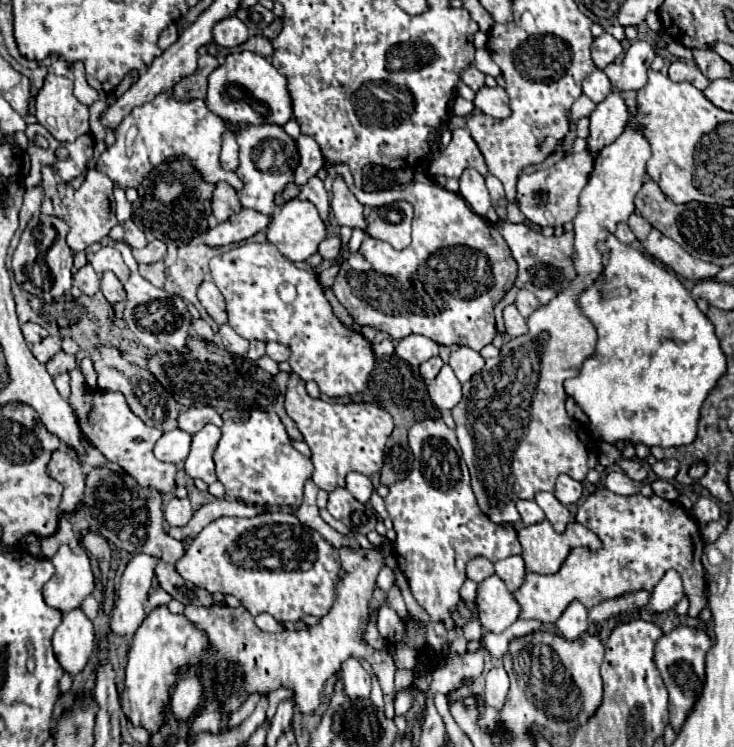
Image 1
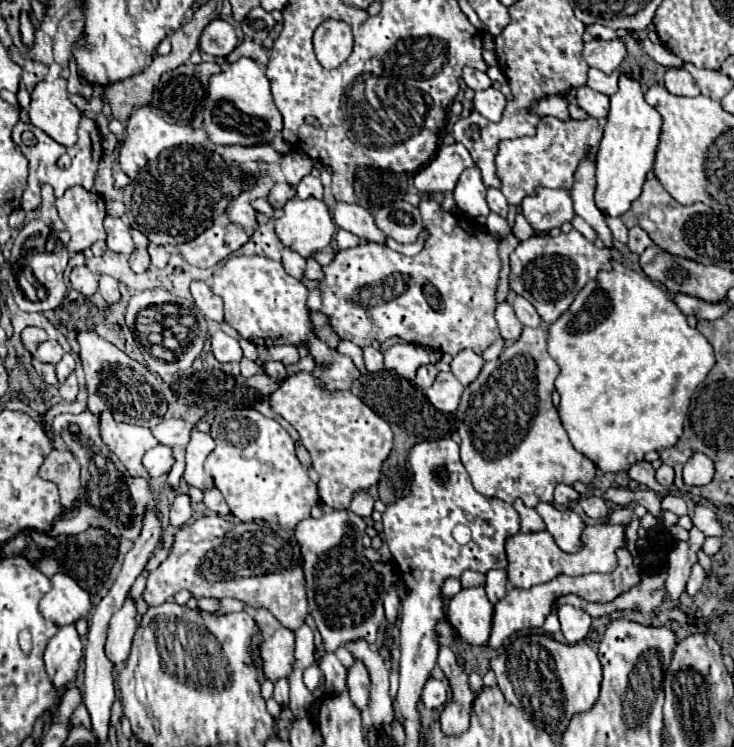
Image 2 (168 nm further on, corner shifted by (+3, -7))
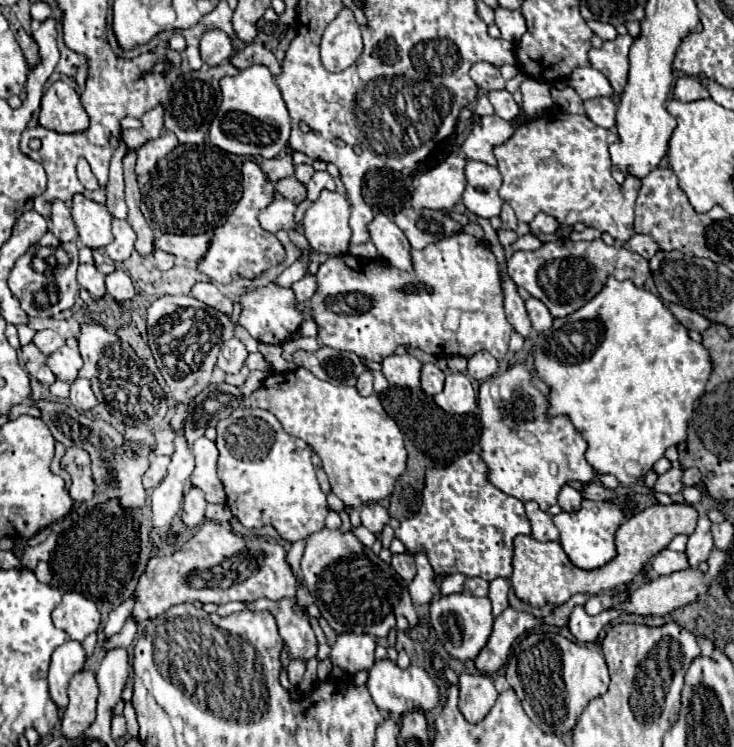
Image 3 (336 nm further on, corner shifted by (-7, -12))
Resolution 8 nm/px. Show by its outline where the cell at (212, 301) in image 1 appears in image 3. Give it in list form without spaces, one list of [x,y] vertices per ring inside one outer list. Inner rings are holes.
[[[197,282],[197,284],[191,288],[191,294],[193,294],[197,300],[205,302],[207,306],[211,306],[211,308],[215,308],[215,310],[221,310],[221,312],[225,312],[225,314],[231,314],[231,310],[233,310],[233,302],[231,302],[227,296],[223,296],[213,282]]]

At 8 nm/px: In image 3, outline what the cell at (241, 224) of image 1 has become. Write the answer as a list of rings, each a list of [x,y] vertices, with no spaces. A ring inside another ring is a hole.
[[[161,234],[155,238],[153,246],[157,250],[169,252],[173,256],[185,258],[187,262],[199,260],[203,252],[207,252],[207,234]]]

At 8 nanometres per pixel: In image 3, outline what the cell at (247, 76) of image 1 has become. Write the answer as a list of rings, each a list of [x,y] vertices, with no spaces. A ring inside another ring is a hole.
[[[255,64],[251,68],[241,70],[237,76],[221,78],[221,94],[221,106],[207,134],[211,144],[237,156],[261,158],[277,158],[287,148],[291,118],[273,74],[265,66]]]

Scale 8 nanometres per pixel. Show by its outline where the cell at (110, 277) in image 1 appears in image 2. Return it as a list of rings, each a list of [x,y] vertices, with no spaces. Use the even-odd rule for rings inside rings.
[[[101,275],[101,279],[99,279],[99,293],[101,293],[101,297],[107,303],[117,303],[121,299],[119,283],[113,277],[109,277],[109,275]]]

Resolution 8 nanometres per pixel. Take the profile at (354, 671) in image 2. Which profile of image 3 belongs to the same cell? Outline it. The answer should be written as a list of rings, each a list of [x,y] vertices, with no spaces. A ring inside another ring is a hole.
[[[389,658],[375,660],[373,668],[369,670],[367,688],[369,688],[369,694],[375,702],[375,706],[381,712],[389,712],[389,714],[405,714],[405,712],[411,712],[415,708],[423,708],[425,712],[433,710],[439,704],[439,694],[441,694],[439,682],[427,670],[413,666],[413,664],[409,664],[405,670],[401,670]]]

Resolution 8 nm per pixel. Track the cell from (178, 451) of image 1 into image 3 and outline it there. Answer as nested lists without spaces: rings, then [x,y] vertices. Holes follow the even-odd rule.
[[[151,456],[151,466],[143,476],[143,486],[145,490],[153,490],[159,486],[159,482],[167,476],[167,466],[169,466],[169,456]]]

